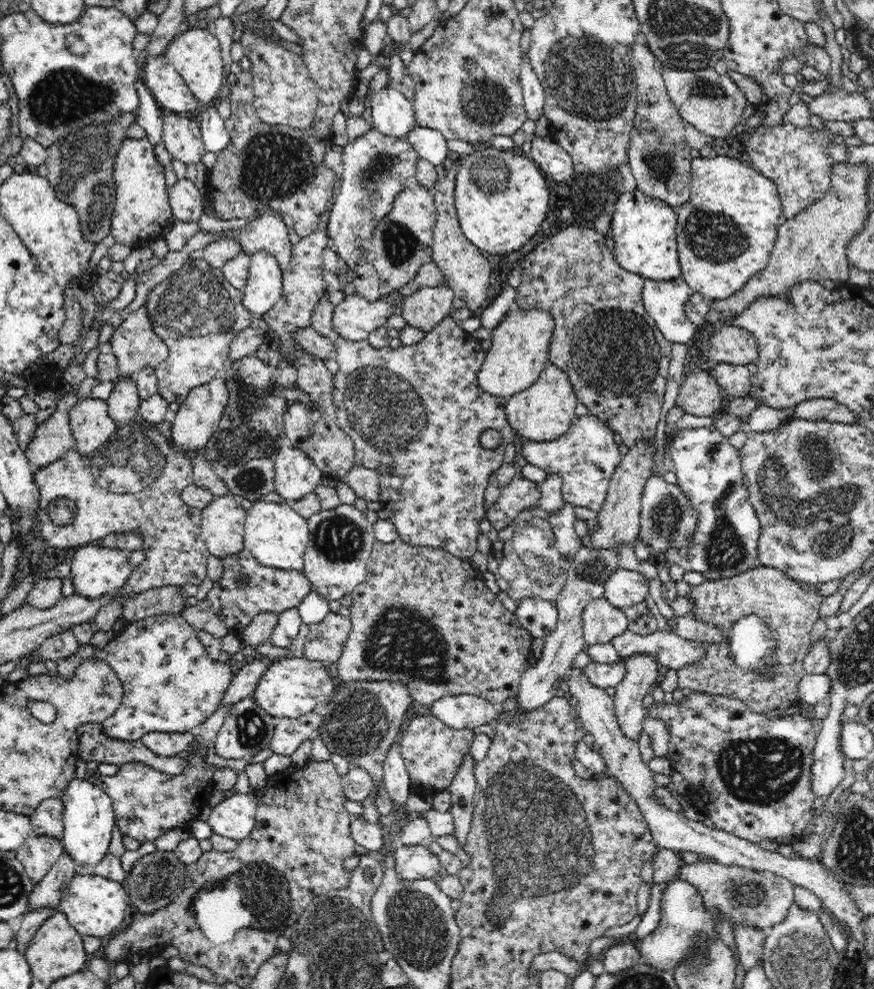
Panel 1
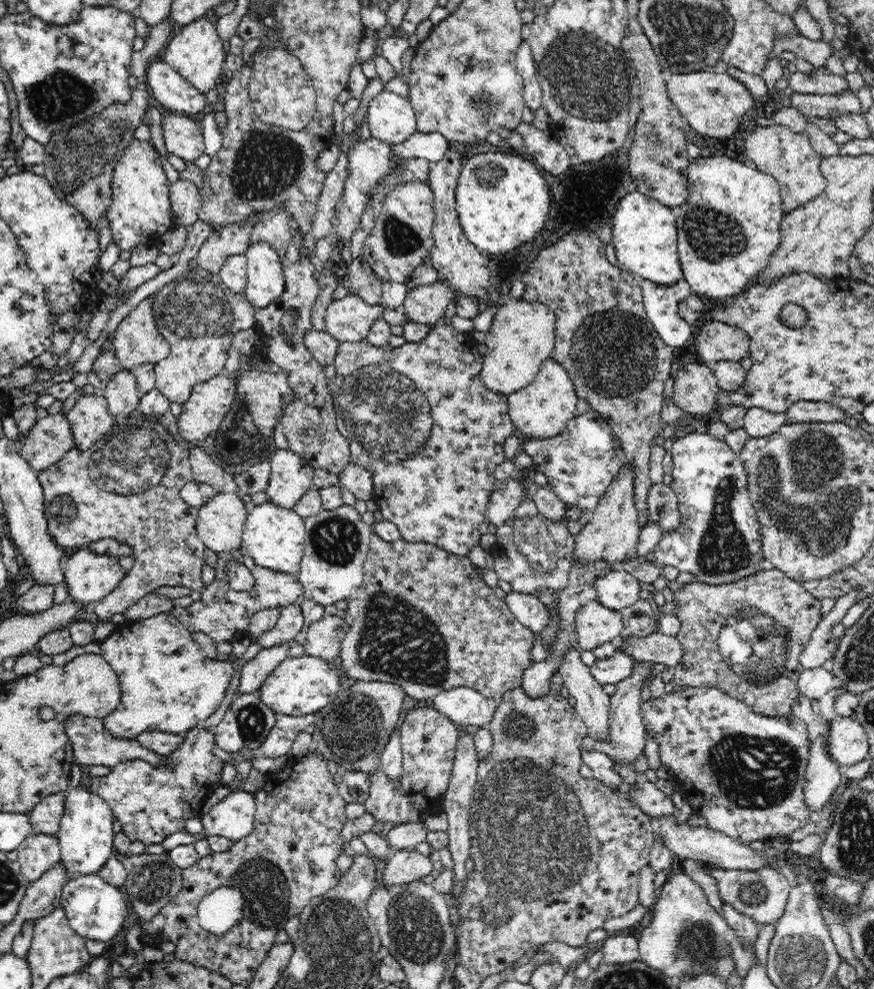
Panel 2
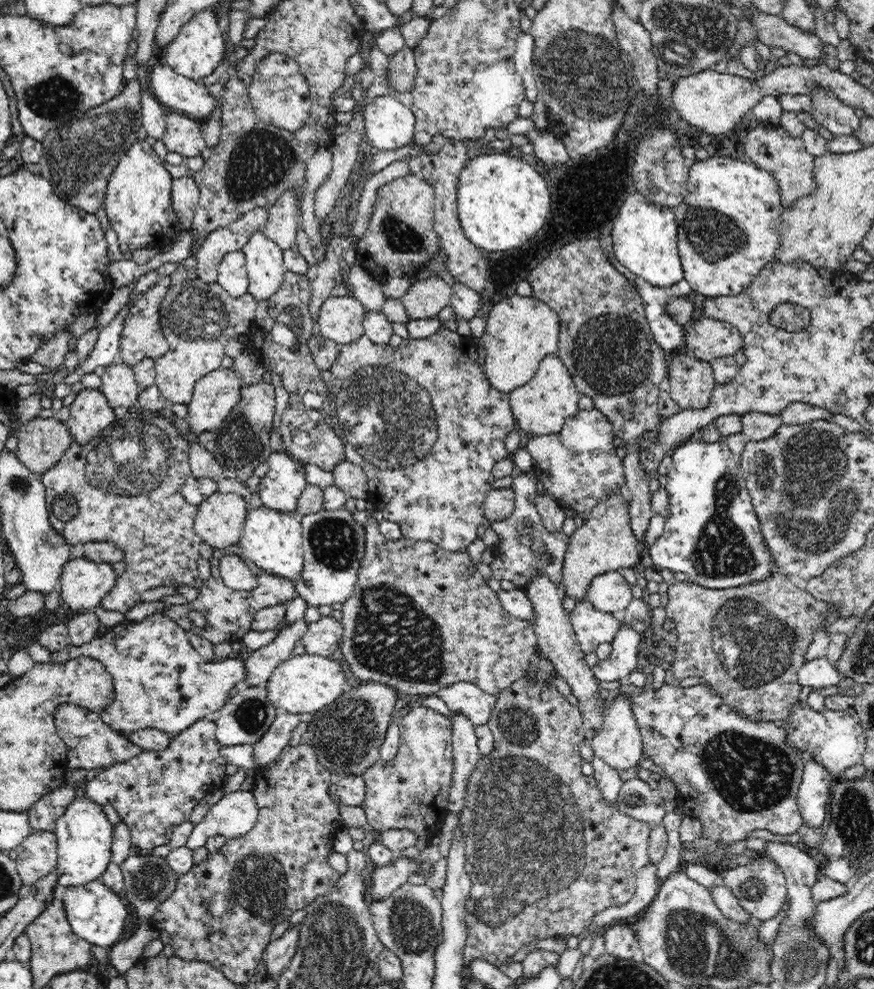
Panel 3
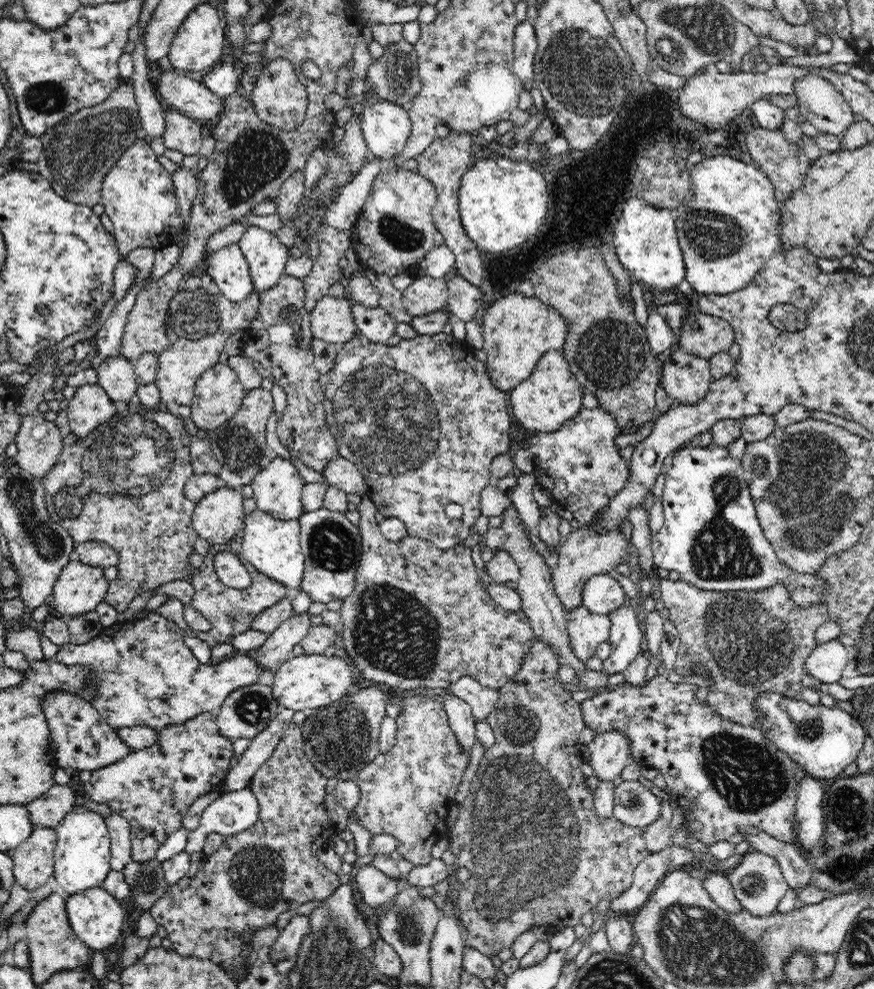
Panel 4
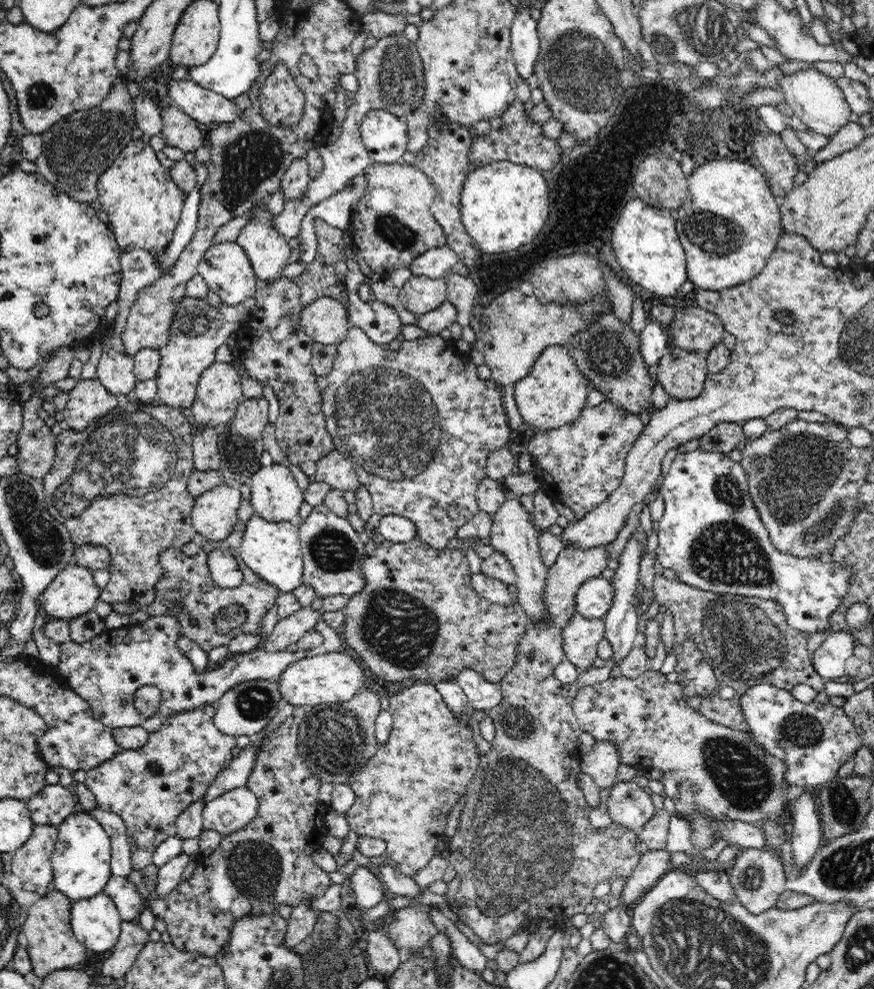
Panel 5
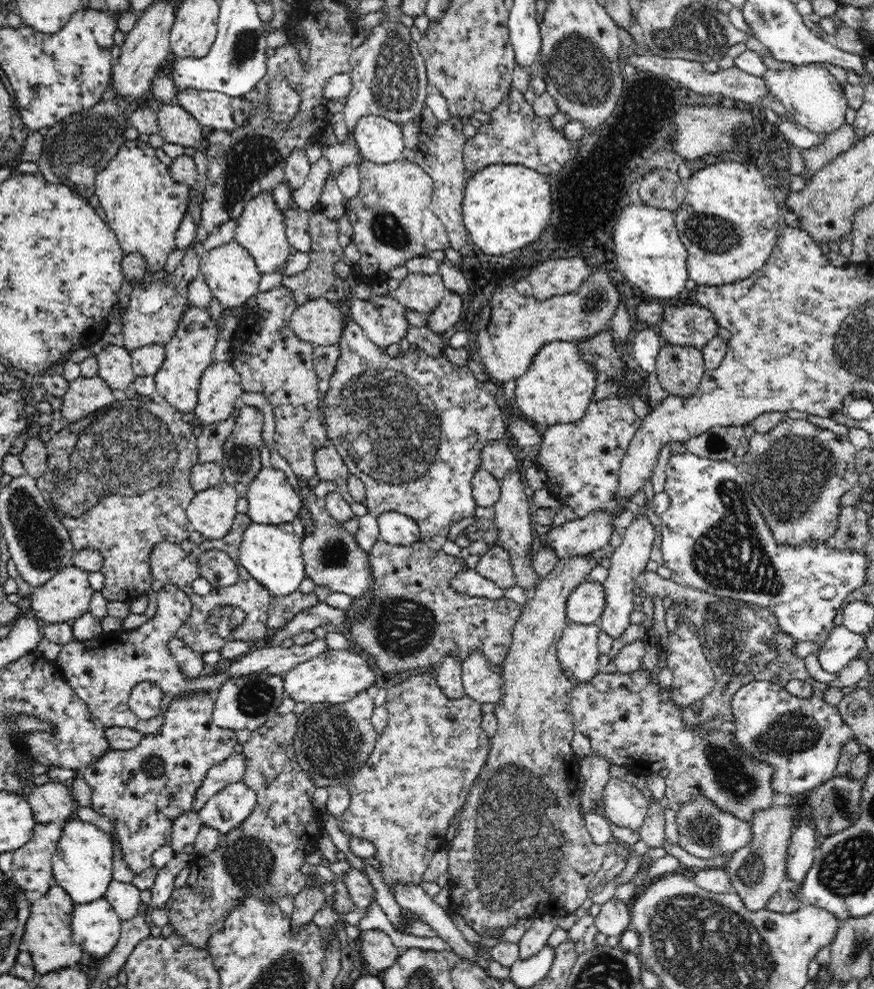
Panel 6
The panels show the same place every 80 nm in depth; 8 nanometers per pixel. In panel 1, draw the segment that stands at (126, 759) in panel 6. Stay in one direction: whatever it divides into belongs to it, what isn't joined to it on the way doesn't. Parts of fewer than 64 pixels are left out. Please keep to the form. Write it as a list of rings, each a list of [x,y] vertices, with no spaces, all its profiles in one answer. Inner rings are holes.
[[[191,748],[188,752],[184,752],[183,756],[189,760],[189,767],[178,775],[166,774],[154,770],[147,764],[134,761],[119,765],[119,770],[114,776],[93,775],[95,783],[112,799],[115,824],[124,835],[135,838],[142,843],[152,842],[152,840],[160,838],[165,832],[183,827],[187,828],[198,816],[200,810],[208,804],[214,790],[211,780],[216,768],[214,768],[214,765],[206,763],[200,758],[200,755],[194,755]]]

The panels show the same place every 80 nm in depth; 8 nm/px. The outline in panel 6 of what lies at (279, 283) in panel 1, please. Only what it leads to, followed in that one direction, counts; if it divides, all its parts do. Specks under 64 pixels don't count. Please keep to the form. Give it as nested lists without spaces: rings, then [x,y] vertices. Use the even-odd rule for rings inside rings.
[[[261,192],[250,200],[242,214],[237,218],[235,241],[252,255],[260,276],[268,272],[278,272],[290,260],[290,246],[284,224],[284,212],[278,211],[272,192]]]

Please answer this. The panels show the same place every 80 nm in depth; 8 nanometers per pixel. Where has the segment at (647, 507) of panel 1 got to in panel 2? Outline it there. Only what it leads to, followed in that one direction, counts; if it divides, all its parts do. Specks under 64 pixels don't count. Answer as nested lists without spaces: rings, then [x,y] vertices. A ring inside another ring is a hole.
[[[652,483],[647,497],[648,522],[657,524],[660,538],[666,533],[677,531],[683,521],[680,515],[680,501],[671,485]]]

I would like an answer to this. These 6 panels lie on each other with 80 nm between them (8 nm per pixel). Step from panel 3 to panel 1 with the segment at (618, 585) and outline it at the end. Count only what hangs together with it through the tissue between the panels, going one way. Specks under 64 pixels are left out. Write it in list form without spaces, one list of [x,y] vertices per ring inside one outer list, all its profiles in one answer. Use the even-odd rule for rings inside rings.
[[[619,569],[604,583],[603,596],[616,608],[623,609],[645,601],[650,592],[649,580],[640,572]]]

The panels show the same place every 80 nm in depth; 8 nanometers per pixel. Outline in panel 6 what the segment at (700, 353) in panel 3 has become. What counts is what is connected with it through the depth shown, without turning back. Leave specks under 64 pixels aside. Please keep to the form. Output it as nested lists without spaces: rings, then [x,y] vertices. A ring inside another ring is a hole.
[[[699,304],[669,306],[665,308],[663,319],[656,324],[665,343],[689,346],[702,350],[717,334],[720,328],[714,315]]]

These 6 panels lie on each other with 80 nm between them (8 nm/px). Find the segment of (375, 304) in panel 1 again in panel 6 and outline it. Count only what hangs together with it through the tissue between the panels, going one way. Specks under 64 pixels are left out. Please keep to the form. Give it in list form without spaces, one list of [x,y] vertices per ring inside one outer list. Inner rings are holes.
[[[324,296],[298,305],[289,327],[296,338],[313,345],[338,345],[346,317],[347,311],[341,303],[334,304]]]

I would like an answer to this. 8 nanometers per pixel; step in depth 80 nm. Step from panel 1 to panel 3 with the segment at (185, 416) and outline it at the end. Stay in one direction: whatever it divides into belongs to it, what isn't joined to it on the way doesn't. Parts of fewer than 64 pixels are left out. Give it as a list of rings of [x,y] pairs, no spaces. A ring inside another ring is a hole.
[[[222,367],[198,380],[184,418],[191,433],[208,433],[220,429],[240,400],[241,385],[240,376],[234,370]]]

